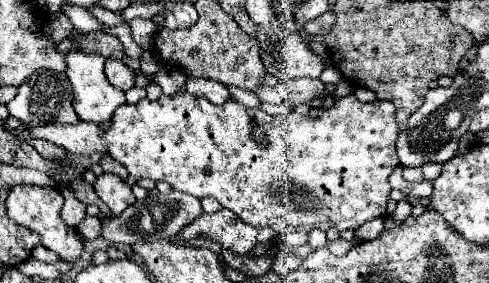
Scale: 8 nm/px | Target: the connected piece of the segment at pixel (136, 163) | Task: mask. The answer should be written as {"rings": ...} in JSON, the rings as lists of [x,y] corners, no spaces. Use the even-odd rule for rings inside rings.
{"rings":[[[182,92],[174,98],[158,98],[156,102],[150,102],[148,98],[142,98],[138,104],[124,104],[120,108],[116,108],[112,122],[106,130],[100,130],[98,124],[90,124],[90,122],[78,122],[78,124],[48,124],[48,126],[40,126],[40,128],[30,128],[32,136],[36,138],[44,138],[56,146],[62,146],[66,152],[70,154],[80,154],[80,156],[90,156],[94,152],[106,152],[108,156],[112,156],[116,162],[120,162],[122,166],[126,166],[126,170],[130,172],[130,176],[138,178],[150,178],[154,182],[168,182],[174,190],[192,194],[196,198],[202,196],[214,196],[224,208],[232,210],[234,214],[238,214],[246,224],[252,226],[270,226],[274,228],[276,234],[288,234],[288,232],[312,232],[312,230],[328,230],[328,228],[336,228],[336,230],[358,230],[364,222],[370,222],[378,216],[386,214],[386,204],[390,200],[390,174],[394,172],[394,168],[398,166],[398,156],[394,152],[394,136],[398,134],[398,124],[396,124],[396,108],[390,102],[360,102],[356,100],[354,94],[346,96],[346,98],[338,98],[334,102],[334,106],[330,110],[324,110],[320,116],[312,118],[312,116],[302,116],[296,112],[290,114],[282,114],[282,116],[270,116],[260,108],[246,108],[234,100],[230,100],[230,104],[210,104],[202,98],[196,98],[188,92]]]}

